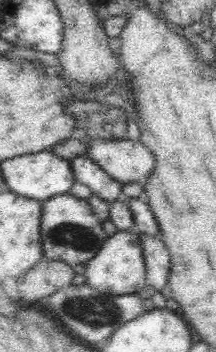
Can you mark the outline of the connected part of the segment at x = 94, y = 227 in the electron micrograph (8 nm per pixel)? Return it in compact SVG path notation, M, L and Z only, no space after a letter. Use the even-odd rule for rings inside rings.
M66 192L43 201L40 240L44 259L62 261L72 268L84 265L95 257L106 239L107 234L103 231L101 220L92 213L92 208L87 200L78 199L74 197L74 194L70 195Z

